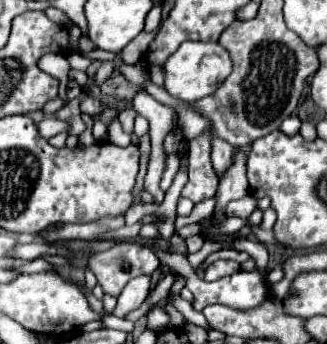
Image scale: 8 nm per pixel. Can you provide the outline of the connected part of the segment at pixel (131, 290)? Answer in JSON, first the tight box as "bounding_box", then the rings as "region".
{"bounding_box":[104,275,150,317],"region":[[[140,275],[140,277],[136,277],[136,279],[132,279],[126,287],[124,287],[124,291],[122,291],[122,295],[118,297],[118,305],[116,305],[116,309],[114,309],[111,313],[104,312],[104,314],[113,314],[116,317],[124,317],[126,313],[130,313],[132,309],[138,309],[140,305],[142,305],[142,301],[148,297],[148,293],[150,293],[150,275]]]}

